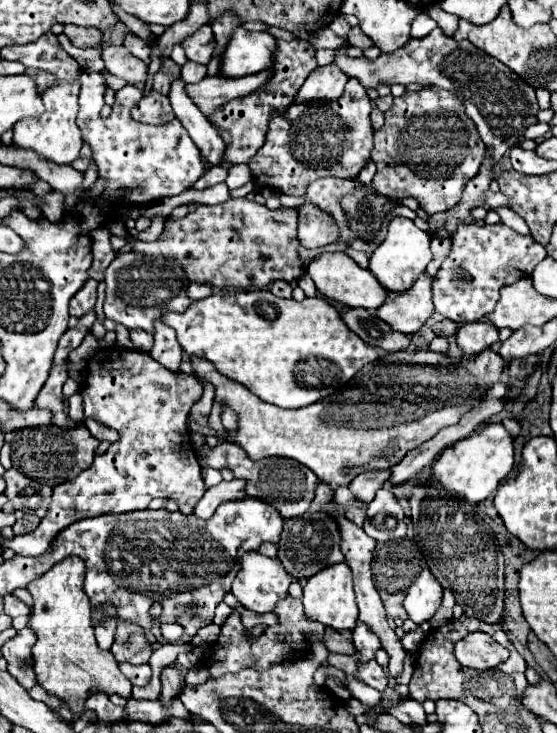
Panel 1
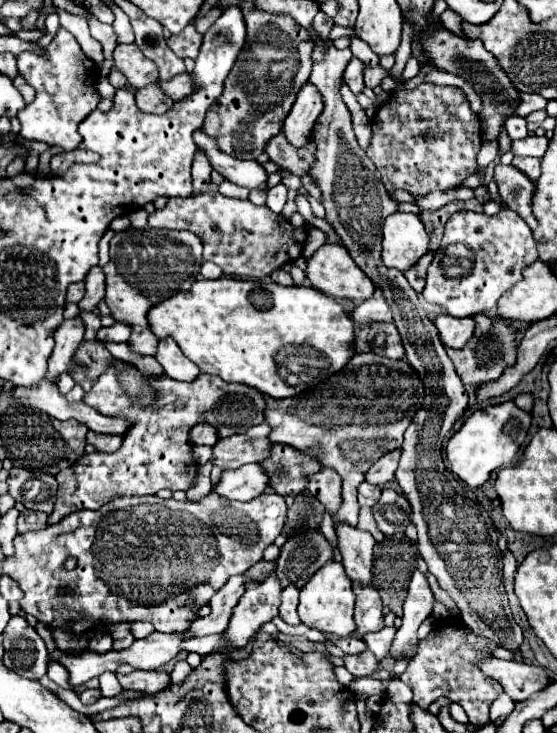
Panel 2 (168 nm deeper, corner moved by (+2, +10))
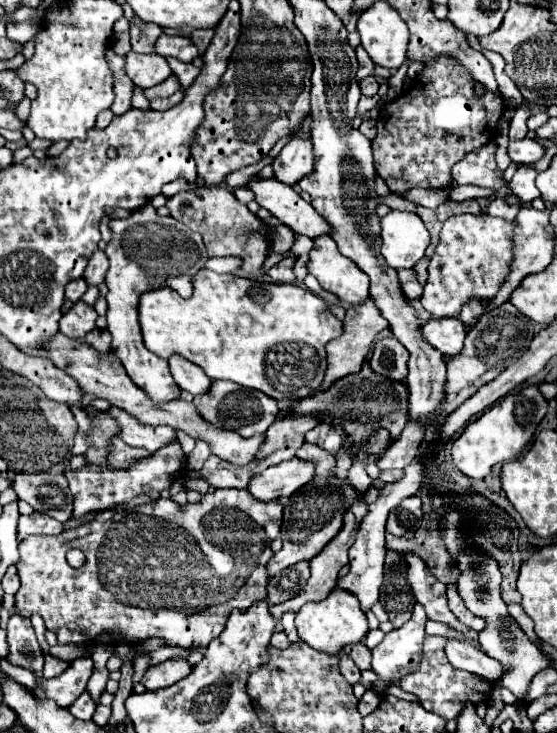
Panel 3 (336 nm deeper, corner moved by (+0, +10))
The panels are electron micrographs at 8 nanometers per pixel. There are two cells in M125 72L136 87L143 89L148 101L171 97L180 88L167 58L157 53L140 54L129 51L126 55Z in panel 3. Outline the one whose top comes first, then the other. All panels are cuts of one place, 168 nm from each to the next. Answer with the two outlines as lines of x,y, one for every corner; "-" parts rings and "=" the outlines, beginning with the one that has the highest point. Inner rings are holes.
132,50
126,55
125,72
135,86
143,90
155,87
174,76
167,58
154,52
140,54
=
176,76
168,77
166,81
160,83
155,87
150,87
149,89
143,90
144,97
148,101
152,101
158,98
171,97
173,93
177,92
180,88
180,82

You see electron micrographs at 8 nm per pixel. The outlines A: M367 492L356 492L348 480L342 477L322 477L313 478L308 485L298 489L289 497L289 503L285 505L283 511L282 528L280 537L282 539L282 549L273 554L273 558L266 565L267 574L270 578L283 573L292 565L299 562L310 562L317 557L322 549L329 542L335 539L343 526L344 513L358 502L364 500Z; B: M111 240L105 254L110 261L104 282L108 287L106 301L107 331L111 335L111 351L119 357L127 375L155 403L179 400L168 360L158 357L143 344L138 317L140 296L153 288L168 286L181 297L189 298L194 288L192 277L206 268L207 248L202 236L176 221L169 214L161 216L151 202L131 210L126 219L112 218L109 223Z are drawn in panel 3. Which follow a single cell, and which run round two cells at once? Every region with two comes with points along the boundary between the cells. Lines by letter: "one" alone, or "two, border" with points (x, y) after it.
A: one
B: one

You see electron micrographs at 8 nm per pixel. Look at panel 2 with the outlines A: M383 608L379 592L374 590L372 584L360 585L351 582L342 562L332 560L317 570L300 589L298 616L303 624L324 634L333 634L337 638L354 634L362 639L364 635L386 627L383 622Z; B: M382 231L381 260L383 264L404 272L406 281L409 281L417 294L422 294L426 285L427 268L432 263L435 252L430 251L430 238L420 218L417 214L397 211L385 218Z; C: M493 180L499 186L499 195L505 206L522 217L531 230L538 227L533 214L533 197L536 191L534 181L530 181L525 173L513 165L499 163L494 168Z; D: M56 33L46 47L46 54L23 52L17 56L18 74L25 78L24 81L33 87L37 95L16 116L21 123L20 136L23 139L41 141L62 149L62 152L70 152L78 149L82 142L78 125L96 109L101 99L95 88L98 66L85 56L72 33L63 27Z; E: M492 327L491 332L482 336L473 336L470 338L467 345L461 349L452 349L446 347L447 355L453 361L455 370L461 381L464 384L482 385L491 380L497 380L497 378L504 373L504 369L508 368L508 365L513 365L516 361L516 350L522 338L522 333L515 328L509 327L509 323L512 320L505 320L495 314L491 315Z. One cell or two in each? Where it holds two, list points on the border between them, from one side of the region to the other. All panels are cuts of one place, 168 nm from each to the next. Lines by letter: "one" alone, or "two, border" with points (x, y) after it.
A: two, border (354, 583), (352, 585), (354, 593), (354, 633)
B: two, border (429, 250), (416, 261), (403, 271)
C: one
D: one
E: one

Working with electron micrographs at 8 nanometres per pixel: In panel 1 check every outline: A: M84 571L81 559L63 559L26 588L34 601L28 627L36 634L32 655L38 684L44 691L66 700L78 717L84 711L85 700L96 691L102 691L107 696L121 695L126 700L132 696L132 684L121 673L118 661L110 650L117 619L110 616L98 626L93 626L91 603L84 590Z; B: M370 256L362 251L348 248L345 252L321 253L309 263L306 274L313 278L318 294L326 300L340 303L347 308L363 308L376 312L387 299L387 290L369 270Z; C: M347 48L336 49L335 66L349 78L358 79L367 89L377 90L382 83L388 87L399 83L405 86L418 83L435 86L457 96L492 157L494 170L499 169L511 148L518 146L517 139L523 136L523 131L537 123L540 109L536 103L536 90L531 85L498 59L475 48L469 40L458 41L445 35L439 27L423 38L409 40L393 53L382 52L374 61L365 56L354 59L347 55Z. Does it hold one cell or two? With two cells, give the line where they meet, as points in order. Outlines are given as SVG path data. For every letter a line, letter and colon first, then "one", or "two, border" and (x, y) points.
A: two, border (94, 626), (93, 632), (96, 644), (101, 649), (110, 650)
B: two, border (344, 252), (362, 268), (368, 270)
C: one

